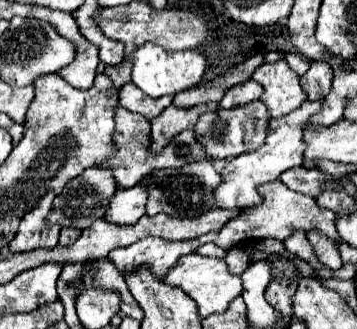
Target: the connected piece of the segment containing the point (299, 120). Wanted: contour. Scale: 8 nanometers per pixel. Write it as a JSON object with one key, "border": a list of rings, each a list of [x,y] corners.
{"border":[[[306,101],[304,105],[300,105],[298,109],[294,109],[292,113],[278,117],[278,119],[270,119],[268,123],[268,137],[264,139],[264,145],[260,149],[242,153],[240,157],[232,157],[228,161],[224,161],[224,165],[220,167],[220,177],[222,183],[216,187],[216,207],[220,209],[230,209],[230,207],[256,207],[260,205],[262,197],[258,193],[258,187],[262,183],[274,181],[278,179],[284,171],[300,167],[304,157],[304,139],[302,139],[302,129],[308,123],[310,115],[318,113],[322,109],[322,101]]]}

